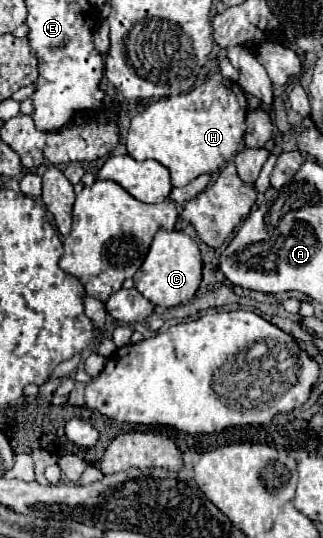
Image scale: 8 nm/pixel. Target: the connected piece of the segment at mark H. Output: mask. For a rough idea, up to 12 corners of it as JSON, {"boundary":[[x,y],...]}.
{"boundary":[[215,74],[157,100],[127,154],[183,188],[241,150],[245,92]]}

